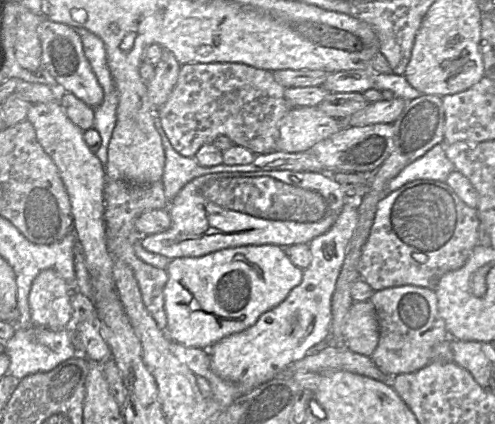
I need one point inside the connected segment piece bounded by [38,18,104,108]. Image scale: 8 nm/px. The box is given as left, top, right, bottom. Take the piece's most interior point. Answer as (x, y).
(63, 55)

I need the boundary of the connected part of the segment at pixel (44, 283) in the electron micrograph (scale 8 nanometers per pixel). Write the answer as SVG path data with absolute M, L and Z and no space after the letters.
M44 269L32 282L28 304L34 326L52 331L69 329L71 297L76 291L57 271Z

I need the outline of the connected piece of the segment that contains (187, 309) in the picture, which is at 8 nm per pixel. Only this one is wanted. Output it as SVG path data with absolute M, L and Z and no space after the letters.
M266 244L266 245L248 245L235 248L222 249L201 257L182 257L170 261L166 268L168 280L164 287L164 308L167 316L167 326L172 336L172 340L186 347L209 349L212 345L221 339L232 334L239 333L253 326L258 318L266 311L271 310L281 304L289 295L291 290L298 286L303 279L303 270L292 264L284 248Z

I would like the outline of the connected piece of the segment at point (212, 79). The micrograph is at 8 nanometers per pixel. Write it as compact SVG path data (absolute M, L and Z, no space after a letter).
M191 63L181 66L177 82L167 99L167 101L157 109L158 117L165 134L167 135L173 148L184 157L194 157L197 151L205 144L211 144L220 135L226 135L236 145L242 146L250 150L255 155L271 154L276 152L276 141L279 134L279 124L285 115L291 110L292 106L287 102L284 96L285 88L278 84L273 73L268 70L253 68L241 63Z

